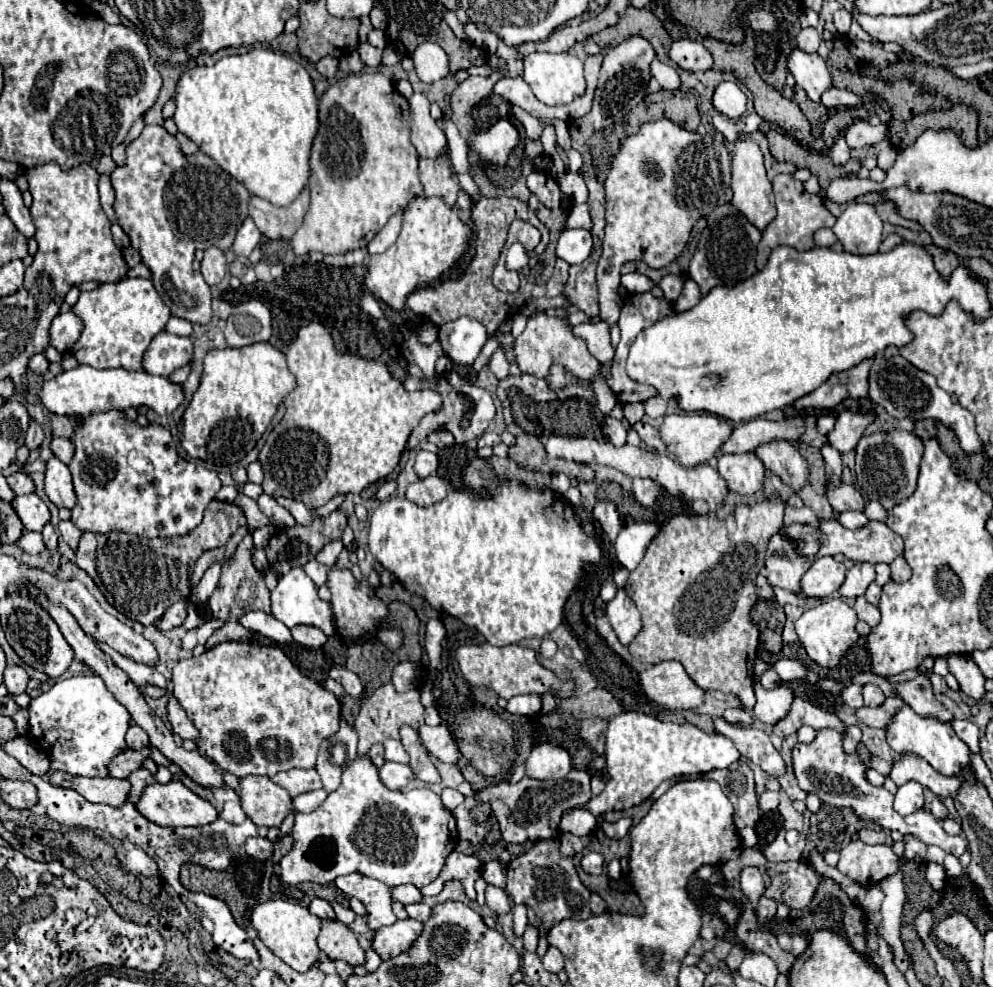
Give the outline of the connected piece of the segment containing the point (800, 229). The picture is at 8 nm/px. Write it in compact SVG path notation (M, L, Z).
M780 173L772 179L772 187L774 187L774 197L776 197L776 217L774 221L764 229L762 239L756 247L756 269L762 269L770 251L780 247L780 245L788 245L794 247L798 251L808 251L814 247L814 231L820 227L832 227L836 223L836 217L822 205L822 197L820 195L810 195L804 189L804 183L794 179L790 173Z

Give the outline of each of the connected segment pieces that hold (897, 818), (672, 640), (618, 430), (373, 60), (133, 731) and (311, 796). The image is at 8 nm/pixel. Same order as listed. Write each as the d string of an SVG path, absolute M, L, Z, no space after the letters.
M820 729L816 731L816 739L812 743L796 743L792 749L792 765L794 765L794 775L798 781L798 787L804 789L806 793L816 793L822 803L828 803L830 807L850 807L854 813L868 823L876 823L882 829L888 831L900 831L902 835L914 835L926 845L938 845L946 853L952 853L954 857L960 857L966 851L966 841L956 835L950 837L944 833L942 825L934 819L932 813L920 809L918 815L904 817L894 811L894 795L888 793L884 787L876 787L866 779L866 763L860 763L860 755L856 753L846 753L842 749L842 735L840 731L832 729Z
M774 495L754 505L736 505L732 515L726 519L714 515L674 515L666 521L650 543L646 557L628 575L624 587L642 615L642 631L628 645L632 657L650 665L674 659L684 665L690 679L704 691L718 689L722 693L732 693L740 699L744 709L752 709L756 703L752 683L758 649L758 627L750 619L750 609L758 599L754 583L758 571L764 567L764 553L770 537L784 525L784 507L786 503Z
M606 417L602 429L604 429L604 435L608 437L610 443L614 443L614 445L624 445L626 443L626 429L622 427L622 423L618 419Z
M362 43L362 45L358 47L358 53L360 53L360 59L362 59L368 67L378 67L378 65L382 65L382 55L384 55L382 49L372 47L370 43Z
M132 725L130 729L128 729L128 733L126 733L126 745L130 747L130 749L144 749L146 745L148 745L148 735L146 735L146 731L142 729L142 727L138 727L138 725Z
M316 789L316 791L308 791L308 793L294 797L292 803L294 803L296 811L314 811L326 797L328 797L328 793L324 789Z

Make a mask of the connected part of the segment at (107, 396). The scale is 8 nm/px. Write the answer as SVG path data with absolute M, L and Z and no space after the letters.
M78 365L76 369L70 369L70 371L64 371L52 379L40 379L38 381L40 385L40 391L38 391L38 403L48 409L50 413L54 415L78 415L78 417L88 417L92 413L98 413L98 411L108 411L112 407L116 409L130 409L130 407L150 407L154 409L158 415L166 415L166 413L172 413L180 403L182 403L182 387L180 385L174 385L170 383L166 377L156 377L156 375L150 375L146 371L128 371L128 369L94 369L94 367L88 367L88 365Z

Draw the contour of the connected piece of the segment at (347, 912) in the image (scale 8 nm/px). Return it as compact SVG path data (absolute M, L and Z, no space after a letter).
M330 903L332 905L332 909L334 909L334 913L336 913L336 919L338 921L342 921L342 923L346 923L346 925L350 925L352 921L354 921L354 917L356 917L356 913L352 911L352 909L348 909L348 907L342 907L340 903Z

